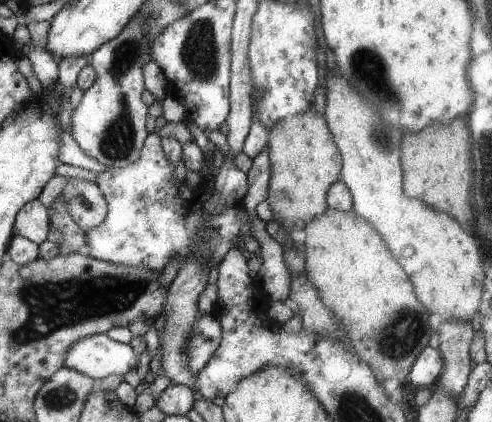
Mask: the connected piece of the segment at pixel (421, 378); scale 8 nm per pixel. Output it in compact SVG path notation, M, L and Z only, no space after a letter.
M426 345L414 360L406 381L421 388L433 388L442 372L442 367L443 360L439 350Z

